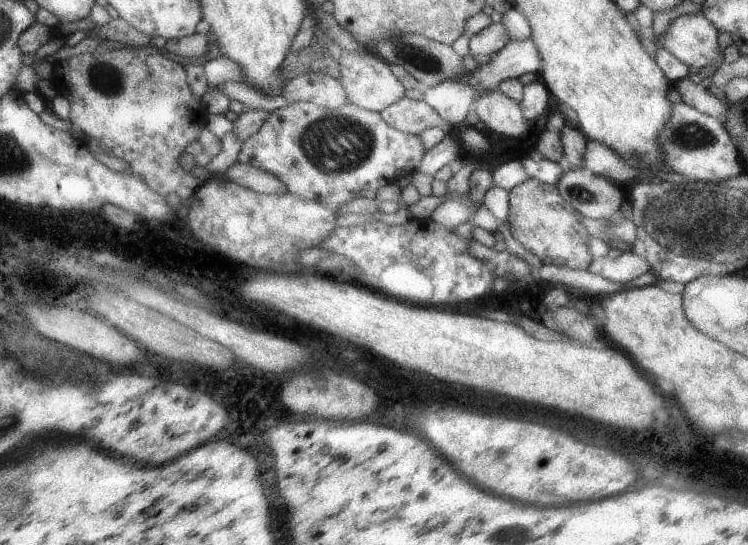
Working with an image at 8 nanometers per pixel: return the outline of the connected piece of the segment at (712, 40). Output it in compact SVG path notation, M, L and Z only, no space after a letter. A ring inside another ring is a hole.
M698 11L675 18L663 36L659 36L659 44L688 66L695 66L697 69L718 68L724 62L724 53L718 45L718 32L714 24Z

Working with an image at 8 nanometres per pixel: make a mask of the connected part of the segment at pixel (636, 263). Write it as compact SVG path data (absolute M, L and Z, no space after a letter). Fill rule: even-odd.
M628 249L615 259L608 256L594 258L589 271L612 282L626 283L642 276L650 269L650 263L644 257Z

